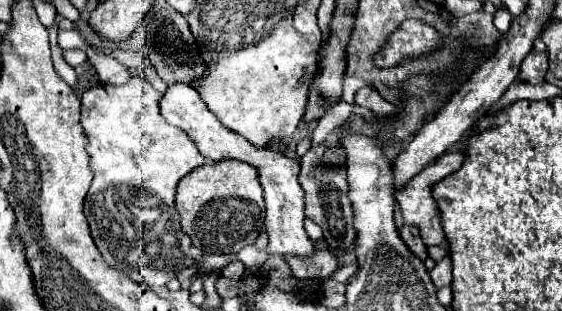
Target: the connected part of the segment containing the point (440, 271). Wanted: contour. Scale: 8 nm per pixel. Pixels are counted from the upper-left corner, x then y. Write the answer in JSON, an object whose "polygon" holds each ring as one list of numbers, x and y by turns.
{"polygon":[[444,256,444,260,440,260,432,268,430,278,432,278,432,282,438,290,444,288,444,286,450,286,450,282,452,282,452,260,450,260,450,256]]}

